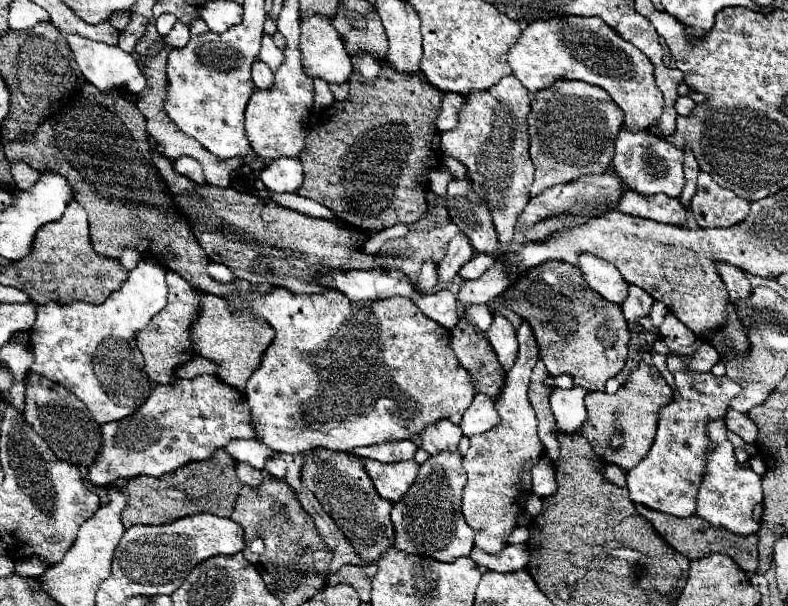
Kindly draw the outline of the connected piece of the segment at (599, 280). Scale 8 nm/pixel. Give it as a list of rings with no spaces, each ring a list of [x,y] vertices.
[[[581,255],[581,261],[577,267],[583,271],[583,277],[589,283],[589,287],[597,291],[601,297],[617,305],[625,301],[629,293],[629,283],[623,279],[619,271],[613,269],[611,263],[595,255]]]

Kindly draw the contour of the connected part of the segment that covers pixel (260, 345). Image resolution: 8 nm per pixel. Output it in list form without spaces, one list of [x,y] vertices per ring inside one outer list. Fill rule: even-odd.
[[[193,287],[193,289],[199,295],[199,313],[197,313],[197,319],[189,327],[191,345],[195,347],[197,355],[201,355],[217,365],[217,377],[223,383],[227,383],[227,385],[235,387],[239,393],[243,393],[247,379],[259,367],[263,351],[269,347],[271,339],[275,337],[273,327],[267,321],[257,319],[247,311],[235,313],[223,297],[203,293],[197,287]]]

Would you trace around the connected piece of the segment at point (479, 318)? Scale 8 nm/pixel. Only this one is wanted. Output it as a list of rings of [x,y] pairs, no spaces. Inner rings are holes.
[[[469,305],[465,317],[471,321],[471,325],[475,325],[481,331],[487,331],[493,321],[493,315],[489,313],[487,305]]]

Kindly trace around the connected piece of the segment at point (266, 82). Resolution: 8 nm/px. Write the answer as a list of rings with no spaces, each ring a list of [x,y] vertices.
[[[263,61],[253,63],[251,75],[253,75],[253,83],[257,89],[269,89],[273,83],[273,71]]]

